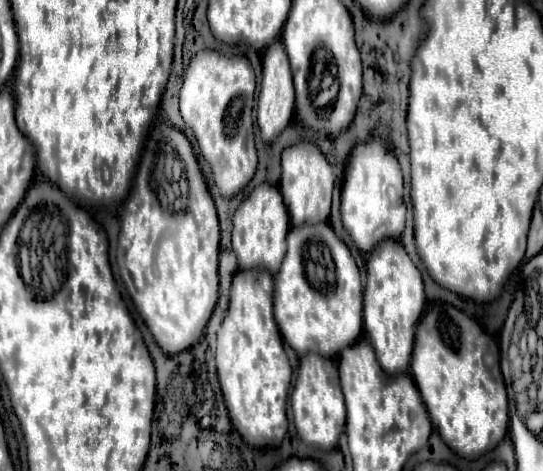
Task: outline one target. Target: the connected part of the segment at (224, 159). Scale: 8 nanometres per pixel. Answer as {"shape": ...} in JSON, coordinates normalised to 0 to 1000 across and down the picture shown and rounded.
{"shape":[[[392,104],[366,108],[337,163],[333,244],[355,274],[370,329],[392,355],[392,380],[414,418],[444,406],[473,355],[473,316],[466,295],[466,206],[470,155],[451,117],[407,117]]]}

